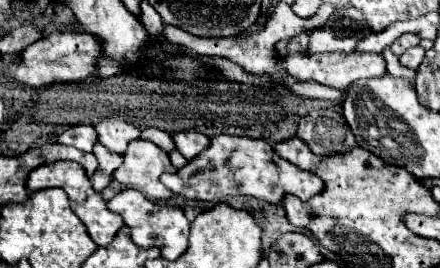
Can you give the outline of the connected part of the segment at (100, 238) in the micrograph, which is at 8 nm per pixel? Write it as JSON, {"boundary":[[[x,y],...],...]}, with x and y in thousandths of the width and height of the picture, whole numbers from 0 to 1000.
{"boundary":[[[120,604],[120,612],[102,612],[102,619],[89,619],[80,627],[70,649],[66,649],[66,672],[61,672],[61,701],[70,716],[84,716],[84,709],[98,709],[98,701],[143,701],[157,731],[157,754],[161,754],[161,784],[184,813],[184,828],[198,843],[198,866],[207,881],[207,896],[220,910],[220,918],[243,918],[257,881],[266,873],[266,858],[280,843],[280,813],[270,799],[257,799],[248,776],[243,776],[243,754],[234,746],[234,731],[211,709],[207,694],[207,672],[202,657],[193,649],[193,634],[184,627],[184,612],[175,604]]]}

